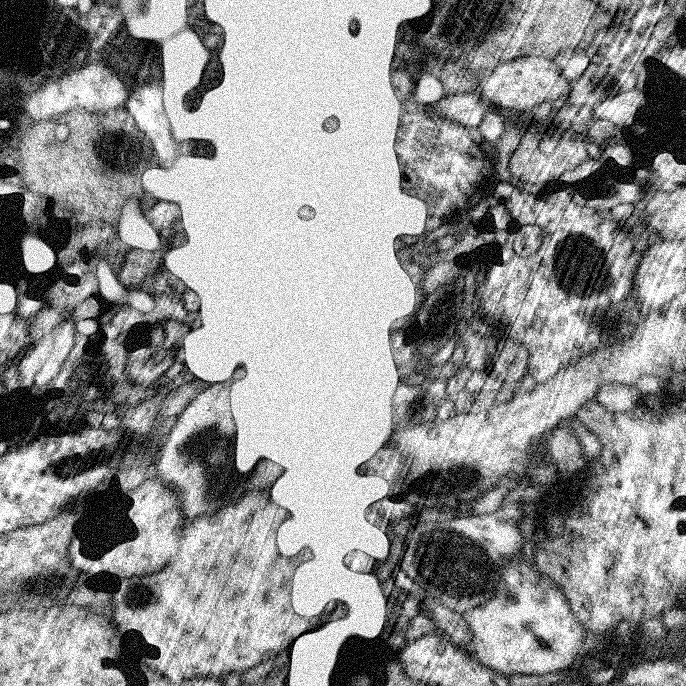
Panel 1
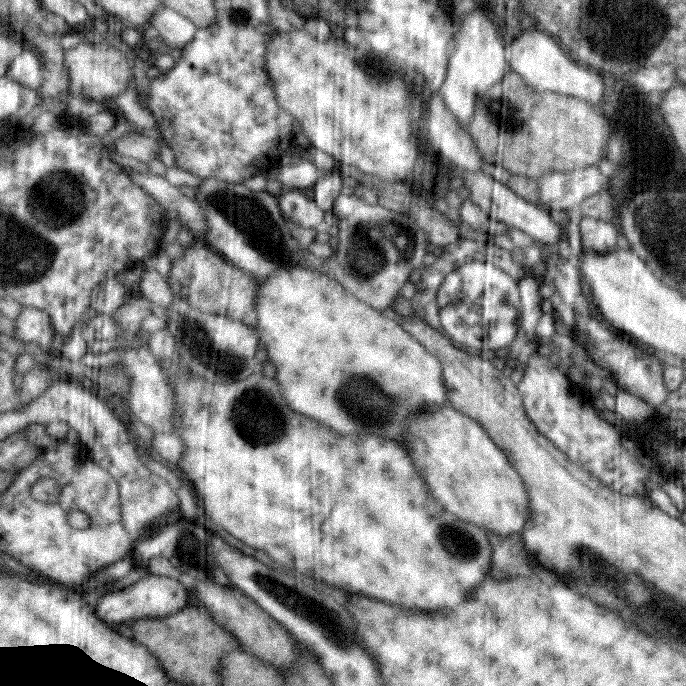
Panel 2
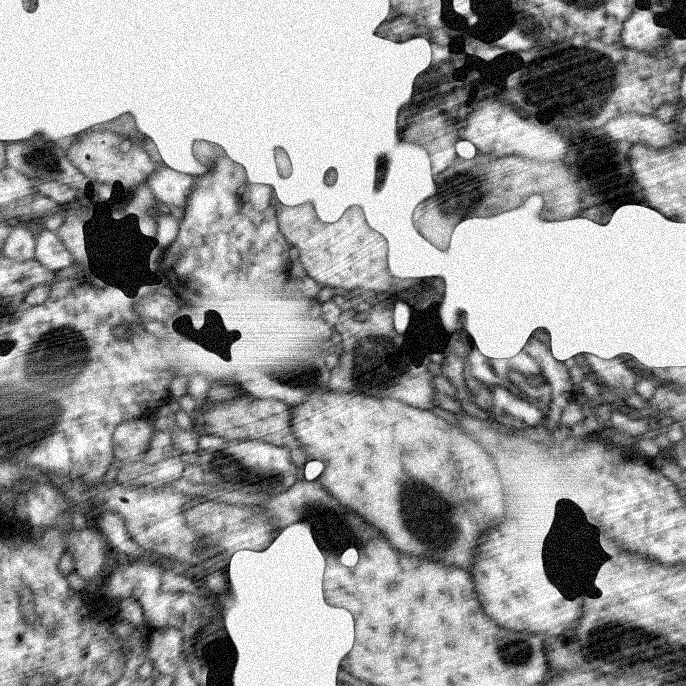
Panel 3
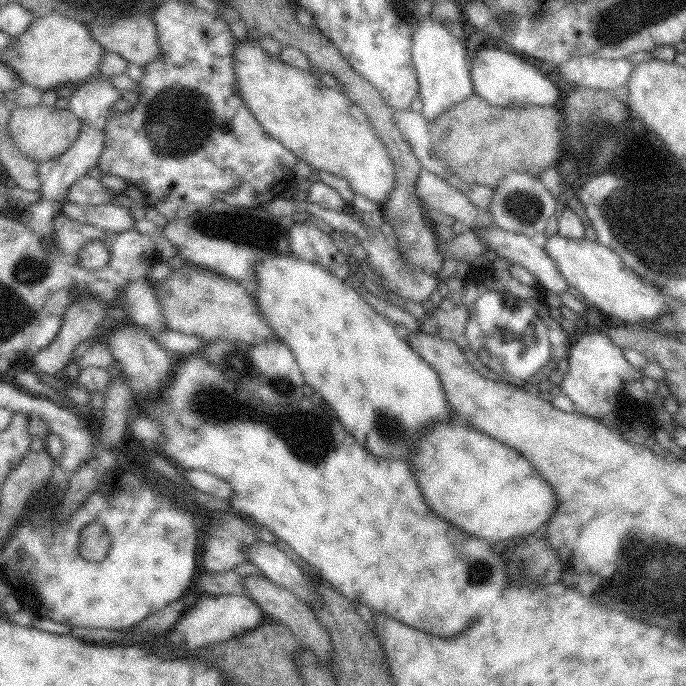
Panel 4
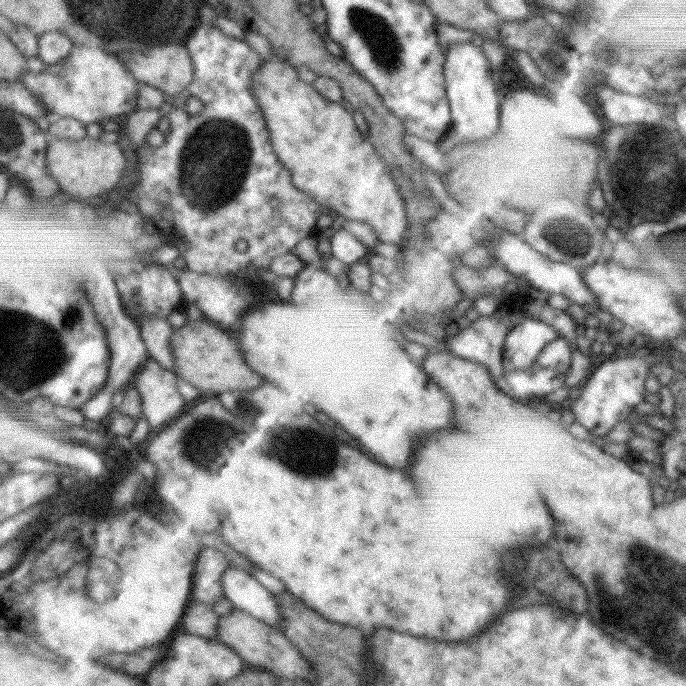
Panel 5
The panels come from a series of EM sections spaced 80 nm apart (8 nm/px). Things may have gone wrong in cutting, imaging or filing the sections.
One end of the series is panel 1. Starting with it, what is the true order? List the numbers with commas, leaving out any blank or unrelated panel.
1, 3, 2, 4, 5

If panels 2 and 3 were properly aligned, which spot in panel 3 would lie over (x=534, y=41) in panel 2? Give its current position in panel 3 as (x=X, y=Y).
(x=487, y=109)

